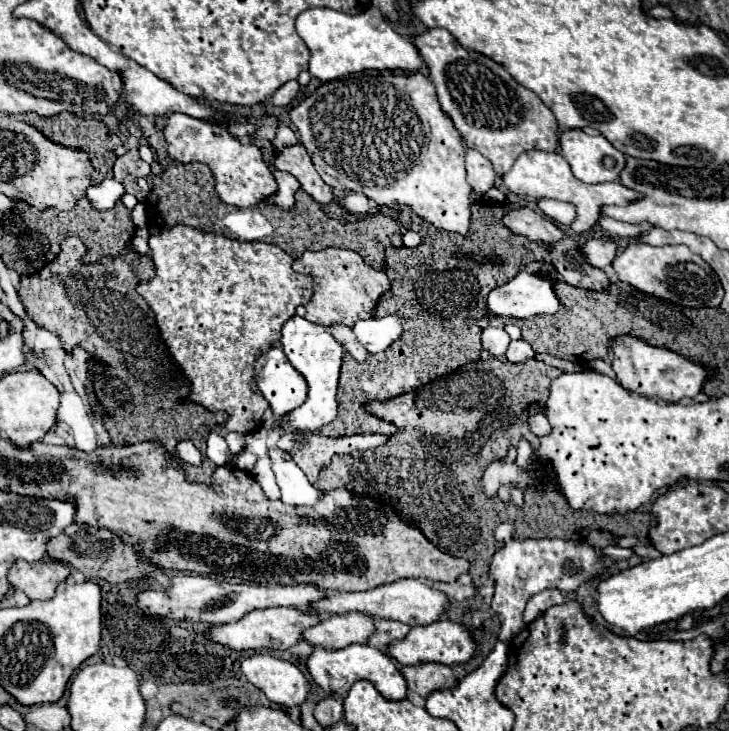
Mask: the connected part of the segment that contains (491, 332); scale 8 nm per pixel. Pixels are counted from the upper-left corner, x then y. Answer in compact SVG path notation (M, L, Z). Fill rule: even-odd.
M484 326L482 330L482 348L488 350L494 358L504 358L506 348L510 344L510 336L504 332L504 328L498 326Z

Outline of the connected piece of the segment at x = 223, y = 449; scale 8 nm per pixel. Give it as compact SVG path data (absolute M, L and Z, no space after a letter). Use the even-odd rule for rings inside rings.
M212 428L208 432L208 452L206 452L206 456L214 464L230 466L230 450L228 450L226 440L220 436L220 428Z

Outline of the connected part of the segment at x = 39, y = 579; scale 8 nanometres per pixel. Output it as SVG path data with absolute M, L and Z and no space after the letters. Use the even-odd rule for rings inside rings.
M46 556L38 562L16 562L8 572L8 582L32 600L50 600L56 592L56 586L68 576L70 566Z

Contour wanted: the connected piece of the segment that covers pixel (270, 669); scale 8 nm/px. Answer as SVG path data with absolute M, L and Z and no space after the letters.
M250 656L242 662L246 678L278 706L302 706L310 694L310 682L290 662L274 656Z

